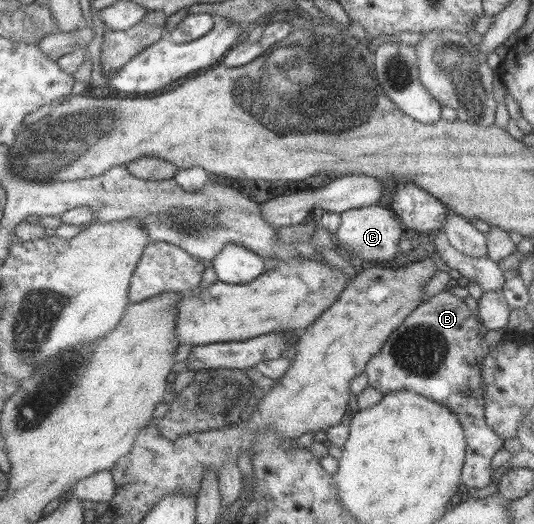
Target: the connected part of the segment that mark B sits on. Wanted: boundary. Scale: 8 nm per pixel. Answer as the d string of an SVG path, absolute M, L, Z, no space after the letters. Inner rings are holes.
M447 287L427 301L420 302L385 339L380 351L366 362L364 368L368 386L380 394L412 391L448 407L456 415L465 439L461 483L466 488L483 490L492 476L490 460L503 447L503 439L486 426L484 420L480 364L489 350L484 340L487 330L474 317L464 299L452 295ZM462 388L466 388L468 394L462 394Z

